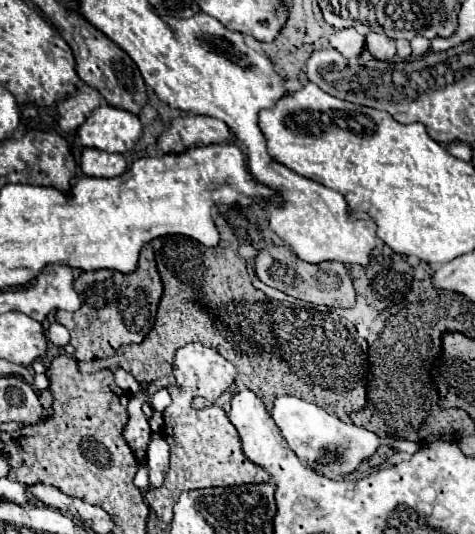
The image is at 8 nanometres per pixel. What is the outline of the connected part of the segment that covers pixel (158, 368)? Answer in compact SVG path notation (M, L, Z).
M221 218L221 244L217 248L207 248L203 244L183 244L183 236L163 236L151 242L157 268L163 280L163 298L159 302L159 312L155 318L155 326L149 336L137 346L123 346L117 350L113 358L107 360L93 360L89 364L79 362L79 368L91 372L99 368L111 368L117 364L119 368L127 370L139 382L145 382L149 394L175 384L173 380L173 354L177 348L185 346L187 342L201 342L209 348L215 348L221 356L225 356L235 368L237 378L235 384L249 388L255 392L265 408L271 412L275 396L291 394L299 396L301 400L319 404L327 412L335 412L339 418L363 410L367 406L367 372L369 356L367 356L367 342L357 334L353 314L347 314L341 308L327 308L327 306L309 306L307 308L293 308L287 302L271 300L263 292L255 290L247 272L245 258L237 252L239 244L229 228L229 224Z

